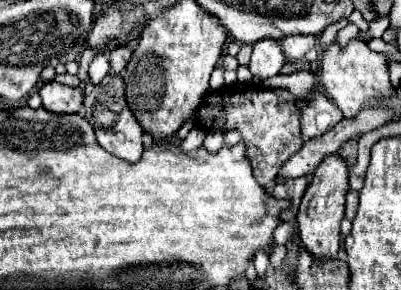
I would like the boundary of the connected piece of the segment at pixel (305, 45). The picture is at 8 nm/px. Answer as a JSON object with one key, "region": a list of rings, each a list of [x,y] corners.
{"region":[[[287,36],[281,42],[281,50],[289,62],[301,60],[317,44],[315,36]]]}

